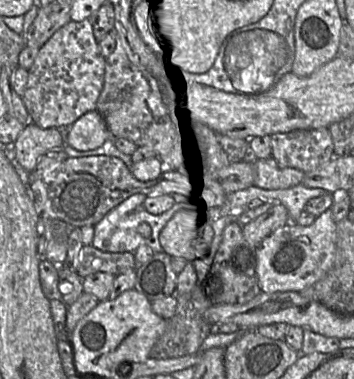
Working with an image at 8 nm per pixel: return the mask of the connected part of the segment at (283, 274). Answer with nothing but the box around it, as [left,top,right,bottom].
[256,209,337,293]

